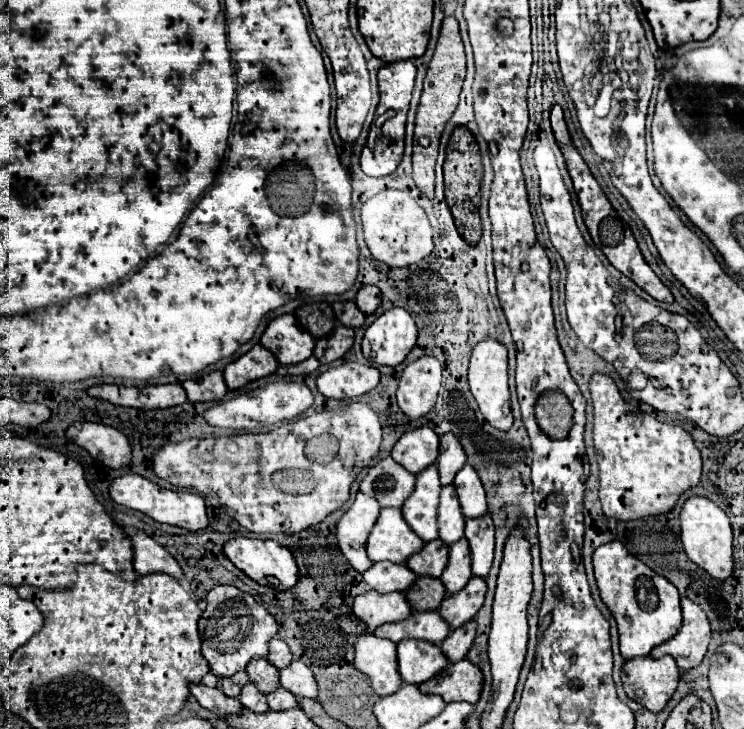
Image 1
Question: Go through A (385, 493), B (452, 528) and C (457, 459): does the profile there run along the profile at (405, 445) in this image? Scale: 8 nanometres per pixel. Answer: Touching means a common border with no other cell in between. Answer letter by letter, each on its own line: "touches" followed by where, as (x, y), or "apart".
A: touches (402, 465)
B: apart
C: touches (438, 449)

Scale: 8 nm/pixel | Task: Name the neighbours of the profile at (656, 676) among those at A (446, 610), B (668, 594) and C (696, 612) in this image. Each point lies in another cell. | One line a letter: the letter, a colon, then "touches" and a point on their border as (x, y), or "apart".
A: apart
B: touches (637, 656)
C: touches (669, 655)

